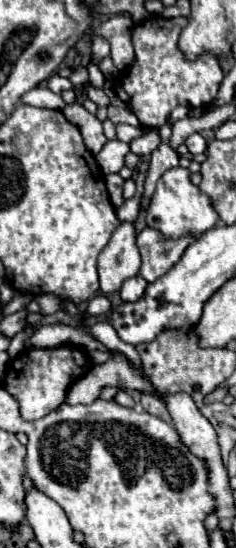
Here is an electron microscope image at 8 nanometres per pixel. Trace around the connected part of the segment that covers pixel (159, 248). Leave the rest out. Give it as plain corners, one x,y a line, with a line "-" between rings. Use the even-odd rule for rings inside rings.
144,228
136,242
142,256
140,276
146,282
154,282
162,278
172,266
178,264
184,250
196,240
194,234
186,234
180,238
164,238
162,232
154,228

